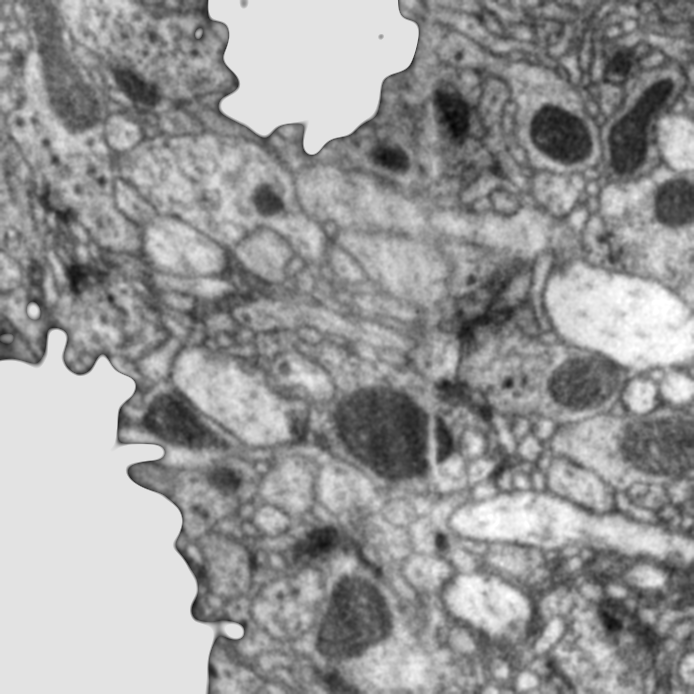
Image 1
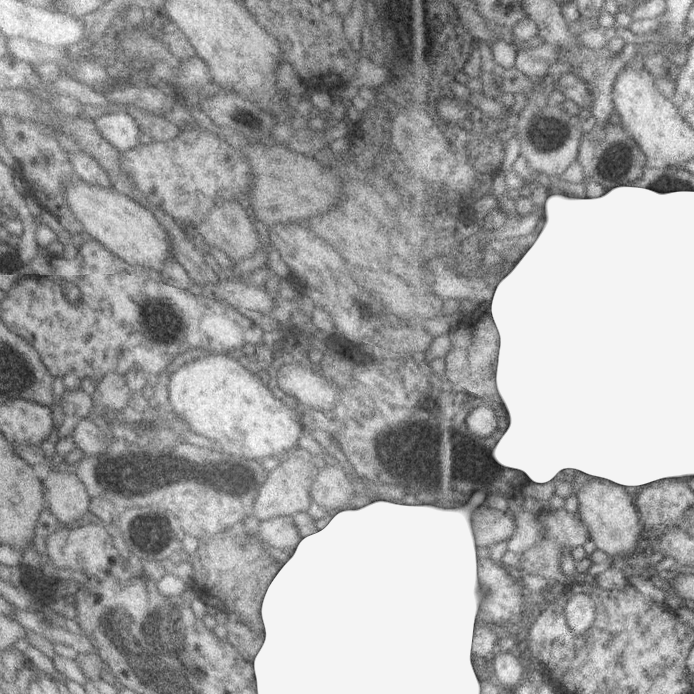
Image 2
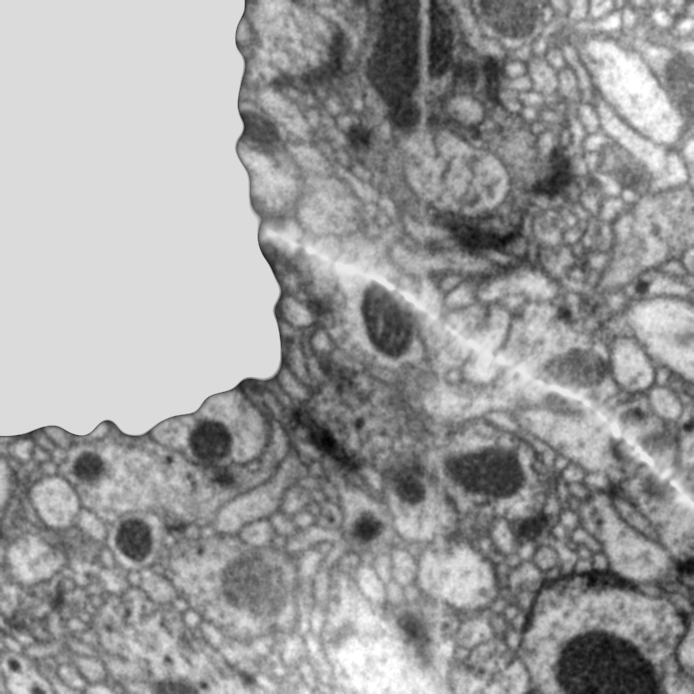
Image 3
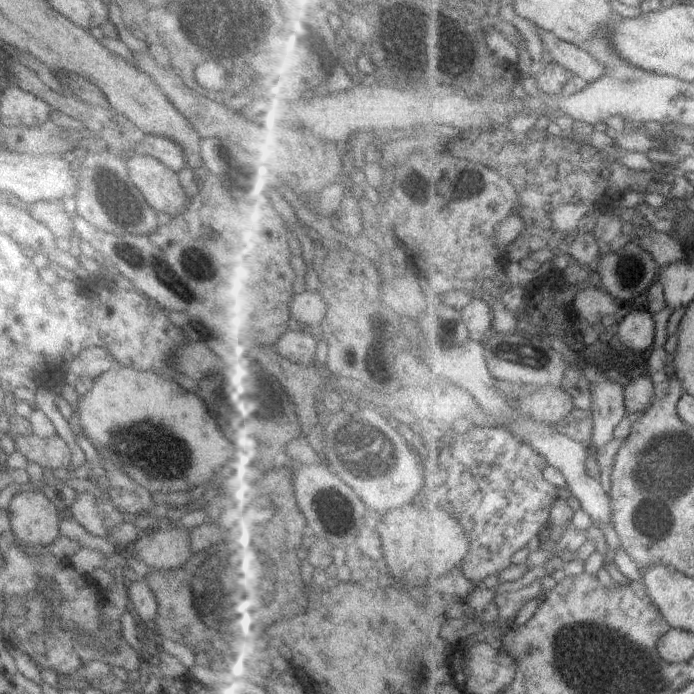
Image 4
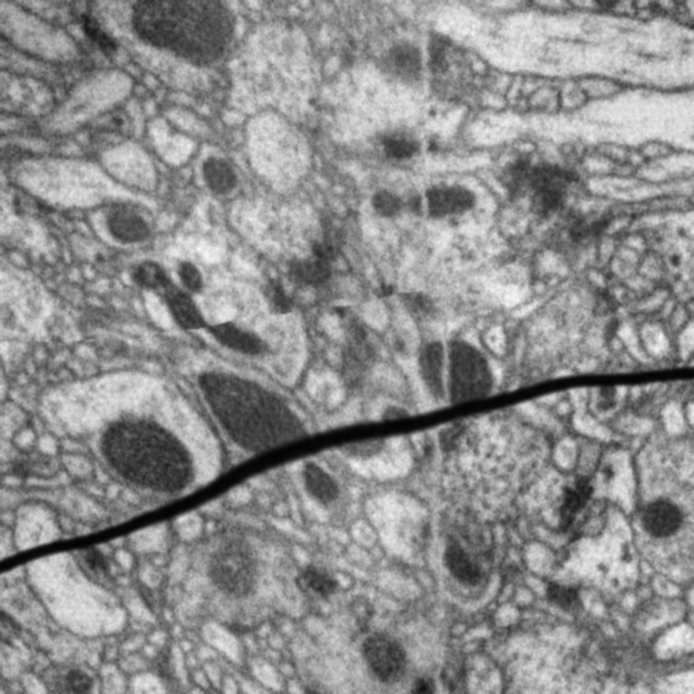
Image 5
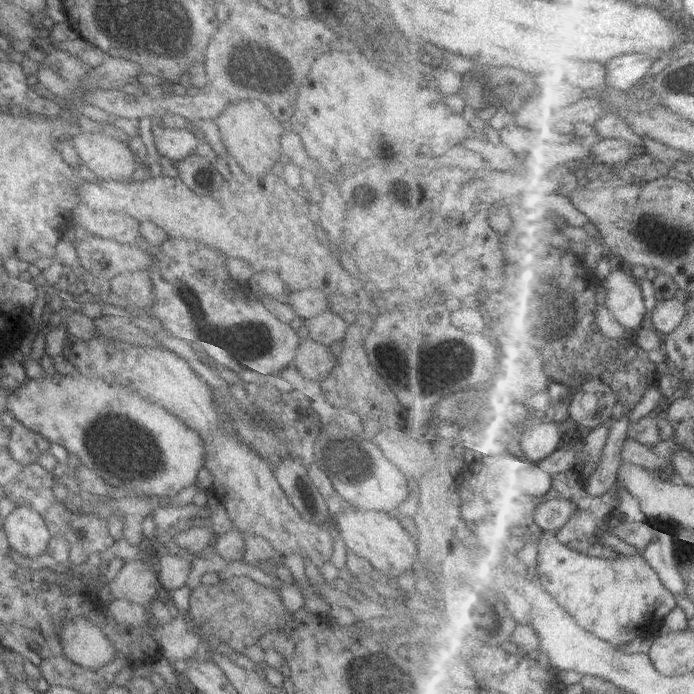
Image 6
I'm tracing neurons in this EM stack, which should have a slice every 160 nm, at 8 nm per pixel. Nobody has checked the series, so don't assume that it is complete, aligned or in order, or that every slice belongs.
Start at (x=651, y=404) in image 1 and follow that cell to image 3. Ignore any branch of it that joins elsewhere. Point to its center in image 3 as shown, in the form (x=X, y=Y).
(x=632, y=365)

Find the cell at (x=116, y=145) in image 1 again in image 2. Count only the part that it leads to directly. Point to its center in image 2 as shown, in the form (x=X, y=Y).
(x=119, y=130)

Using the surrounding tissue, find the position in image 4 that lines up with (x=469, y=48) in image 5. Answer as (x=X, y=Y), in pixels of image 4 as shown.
(x=478, y=32)

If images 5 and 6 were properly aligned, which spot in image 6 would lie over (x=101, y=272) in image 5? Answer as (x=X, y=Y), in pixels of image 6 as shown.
(x=92, y=267)

